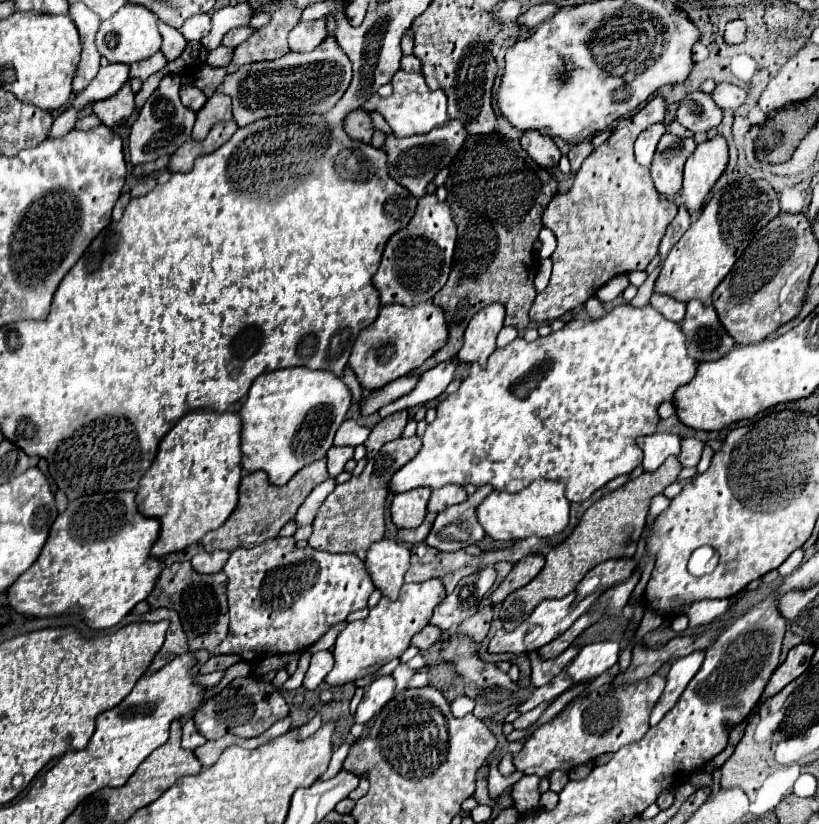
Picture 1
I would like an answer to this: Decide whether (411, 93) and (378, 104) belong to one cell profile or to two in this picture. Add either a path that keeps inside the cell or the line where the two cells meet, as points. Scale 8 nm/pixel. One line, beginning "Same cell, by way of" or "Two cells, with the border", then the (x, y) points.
Same cell, by way of (398, 112)

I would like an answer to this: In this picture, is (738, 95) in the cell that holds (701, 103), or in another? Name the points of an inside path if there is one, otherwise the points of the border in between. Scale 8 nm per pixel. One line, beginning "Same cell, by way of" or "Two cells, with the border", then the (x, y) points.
Two cells, with the border (711, 94), (712, 98), (714, 99), (714, 102), (716, 102), (716, 104), (723, 111)

